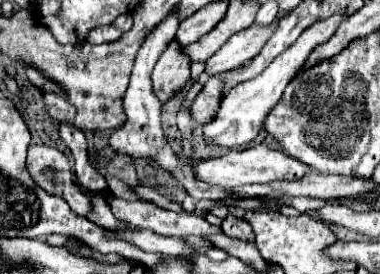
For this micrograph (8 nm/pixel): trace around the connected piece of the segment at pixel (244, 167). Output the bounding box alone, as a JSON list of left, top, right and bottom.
[193,144,311,186]

